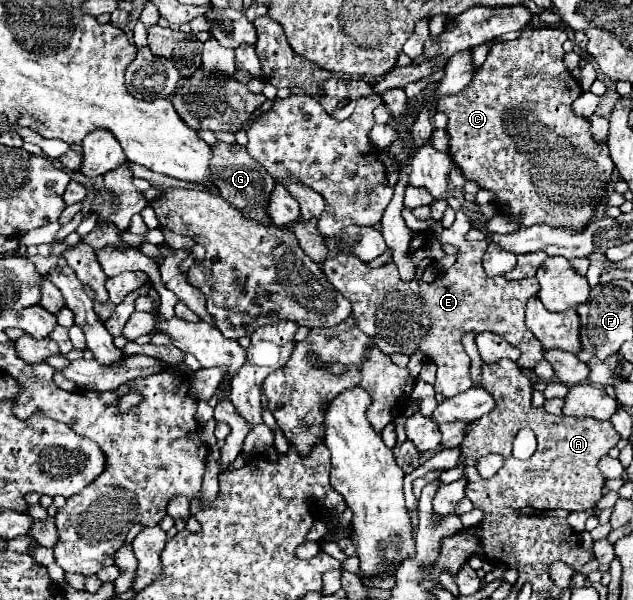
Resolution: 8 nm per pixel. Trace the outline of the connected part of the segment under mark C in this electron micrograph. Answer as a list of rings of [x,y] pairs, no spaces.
[[[524,29],[518,39],[496,43],[488,51],[484,65],[474,73],[468,87],[436,103],[436,109],[448,115],[450,159],[464,171],[468,181],[474,181],[480,189],[494,195],[492,203],[500,213],[518,217],[520,229],[528,225],[552,225],[554,229],[572,229],[578,233],[594,221],[614,173],[608,145],[596,141],[590,131],[590,121],[572,111],[572,103],[580,97],[582,87],[562,63],[562,43],[566,39],[564,29]]]

